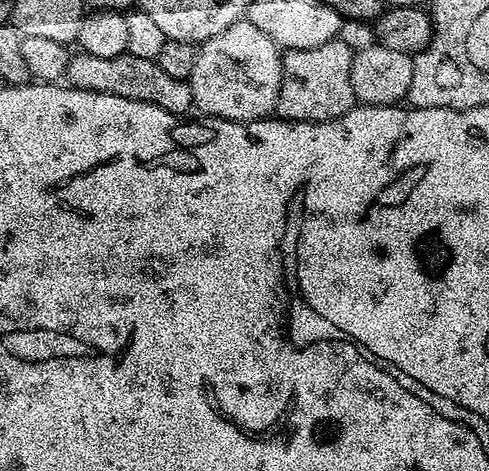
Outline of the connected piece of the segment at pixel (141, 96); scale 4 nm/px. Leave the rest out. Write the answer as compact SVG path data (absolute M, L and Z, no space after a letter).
M72 54L68 57L67 87L90 90L98 94L114 94L118 98L130 98L134 102L150 102L170 114L183 117L193 111L192 86L188 80L170 78L155 60L134 58L127 54L118 58L94 58L94 54Z

